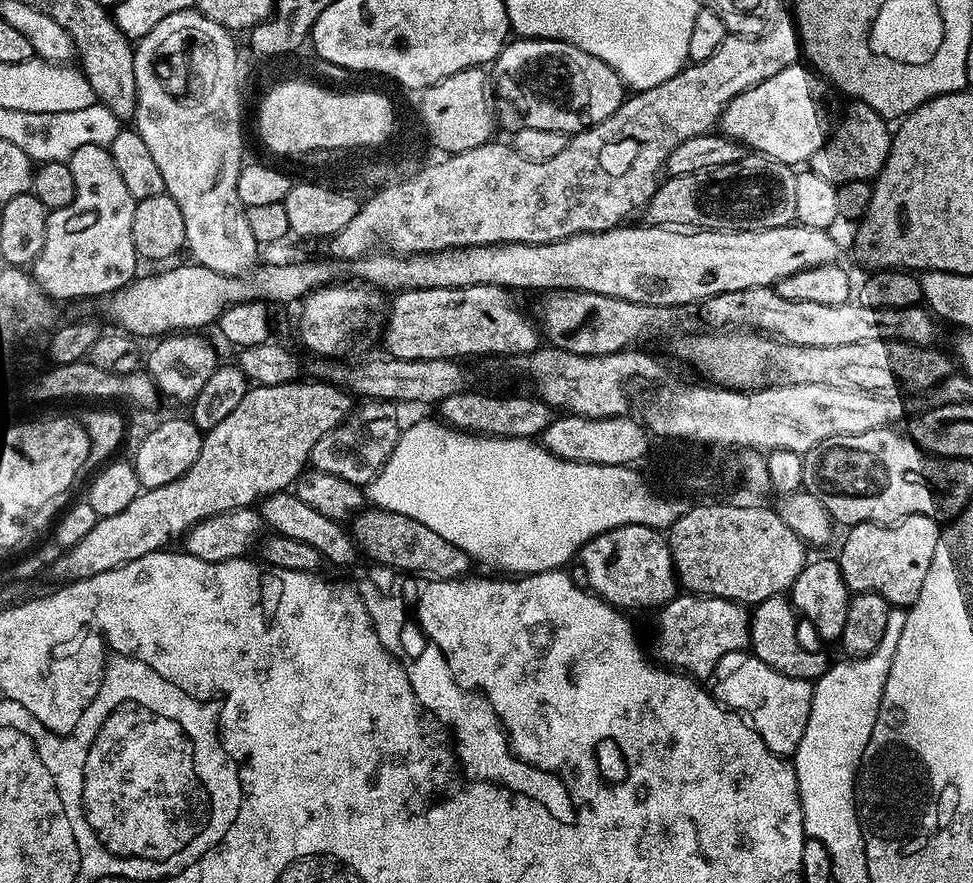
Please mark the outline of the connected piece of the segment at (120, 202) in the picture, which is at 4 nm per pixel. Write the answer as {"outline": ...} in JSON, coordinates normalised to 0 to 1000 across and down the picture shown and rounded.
{"outline":[[[80,165],[68,185],[76,202],[78,223],[68,233],[50,239],[47,274],[43,279],[43,288],[39,288],[37,296],[31,300],[31,307],[39,325],[54,341],[82,340],[85,335],[110,337],[136,320],[141,311],[142,291],[136,273],[140,227],[134,215],[129,215],[129,206],[125,206],[125,197],[121,197],[121,188],[117,188],[117,179],[111,168]]]}

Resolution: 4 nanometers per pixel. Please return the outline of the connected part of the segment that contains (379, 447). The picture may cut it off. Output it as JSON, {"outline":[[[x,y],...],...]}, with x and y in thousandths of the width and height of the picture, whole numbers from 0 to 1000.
{"outline":[[[378,453],[371,460],[363,461],[356,475],[339,492],[331,492],[327,501],[323,501],[323,510],[319,525],[326,535],[343,537],[347,541],[356,541],[356,546],[376,550],[393,532],[393,528],[401,519],[405,505],[413,488],[413,480],[407,477],[407,467],[402,456],[394,453]]]}

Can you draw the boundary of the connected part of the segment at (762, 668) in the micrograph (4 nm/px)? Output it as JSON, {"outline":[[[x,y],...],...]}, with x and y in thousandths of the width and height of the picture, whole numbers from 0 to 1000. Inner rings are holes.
{"outline":[[[770,742],[768,746],[741,768],[739,796],[768,813],[783,836],[783,840],[787,840],[787,845],[798,856],[817,857],[820,840],[824,840],[824,831],[828,831],[828,818],[832,813],[836,771],[808,768],[808,763],[791,759],[787,750],[775,742]]]}

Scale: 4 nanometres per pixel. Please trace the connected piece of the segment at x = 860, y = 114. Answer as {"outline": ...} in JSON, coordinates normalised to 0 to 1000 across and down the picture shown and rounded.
{"outline":[[[876,116],[873,119],[867,137],[864,140],[862,137],[856,144],[845,170],[841,170],[841,174],[837,174],[832,182],[832,194],[860,211],[879,204],[899,205],[911,183],[913,171],[917,169],[918,151],[915,145],[913,149],[914,137],[903,131],[892,118]]]}

